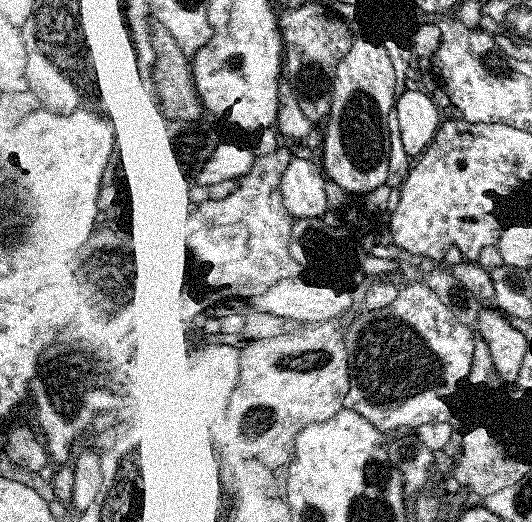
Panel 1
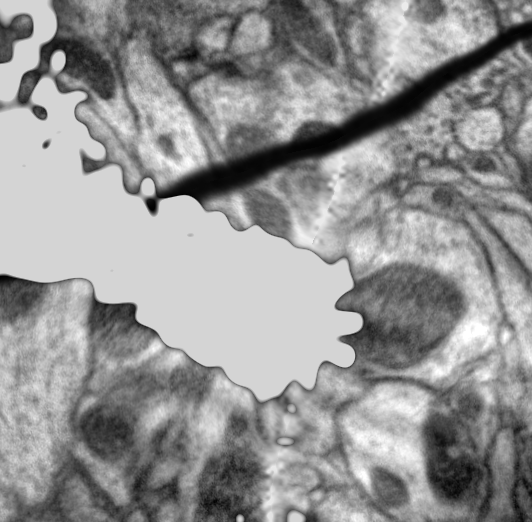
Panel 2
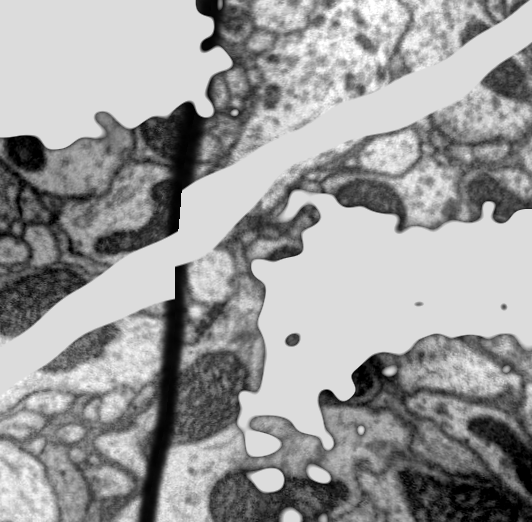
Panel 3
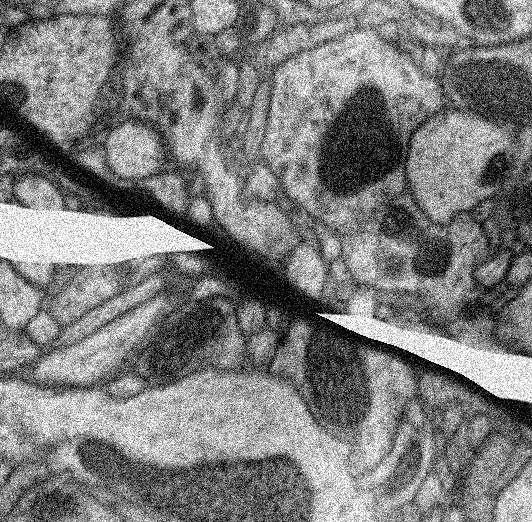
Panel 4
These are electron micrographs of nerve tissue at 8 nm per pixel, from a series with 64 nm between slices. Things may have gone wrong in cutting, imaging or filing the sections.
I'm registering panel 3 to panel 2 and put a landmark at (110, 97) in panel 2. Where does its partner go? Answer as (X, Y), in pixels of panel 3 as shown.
(469, 420)

